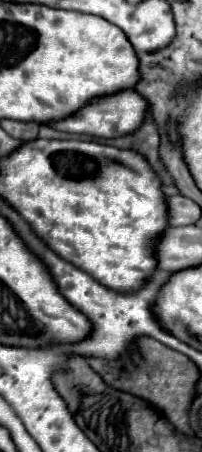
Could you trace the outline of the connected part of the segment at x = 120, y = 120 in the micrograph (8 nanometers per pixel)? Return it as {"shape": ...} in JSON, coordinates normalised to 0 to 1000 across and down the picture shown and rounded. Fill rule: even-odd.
{"shape":[[[594,201],[545,215],[465,219],[455,228],[436,228],[416,241],[396,241],[356,259],[248,272],[248,281],[287,285],[287,290],[337,290],[337,294],[426,294],[426,299],[465,299],[465,303],[554,308],[554,303],[604,303],[604,299],[644,299],[644,294],[683,290],[713,277],[723,246],[733,246],[733,232],[723,232],[723,223],[703,223],[703,215],[683,215],[683,206]]]}

